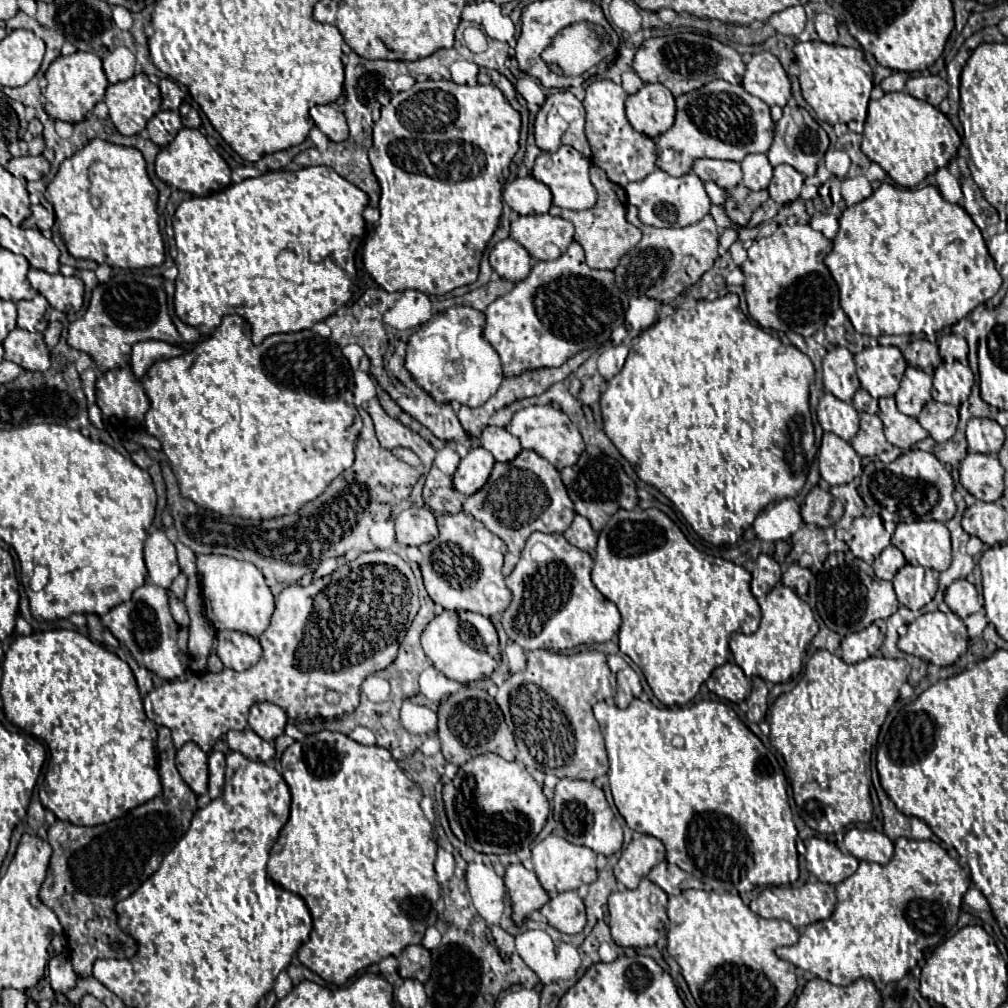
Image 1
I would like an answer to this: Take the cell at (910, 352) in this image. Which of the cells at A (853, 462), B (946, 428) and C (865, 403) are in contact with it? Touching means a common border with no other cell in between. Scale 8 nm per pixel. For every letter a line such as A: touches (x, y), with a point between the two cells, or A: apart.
A: apart
B: apart
C: apart

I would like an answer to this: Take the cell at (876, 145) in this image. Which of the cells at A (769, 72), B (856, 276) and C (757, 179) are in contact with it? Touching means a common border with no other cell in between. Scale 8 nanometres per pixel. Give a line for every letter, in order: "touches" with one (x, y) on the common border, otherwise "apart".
A: apart
B: touches (901, 186)
C: apart

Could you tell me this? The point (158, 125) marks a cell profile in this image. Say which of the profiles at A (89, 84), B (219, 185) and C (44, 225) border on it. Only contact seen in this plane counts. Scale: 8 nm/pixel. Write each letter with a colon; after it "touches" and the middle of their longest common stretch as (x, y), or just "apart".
A: apart
B: touches (172, 138)
C: apart

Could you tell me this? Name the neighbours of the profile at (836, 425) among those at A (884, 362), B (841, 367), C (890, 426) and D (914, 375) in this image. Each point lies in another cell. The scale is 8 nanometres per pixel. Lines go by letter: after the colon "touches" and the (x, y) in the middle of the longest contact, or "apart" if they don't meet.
A: apart
B: touches (837, 397)
C: apart
D: apart

